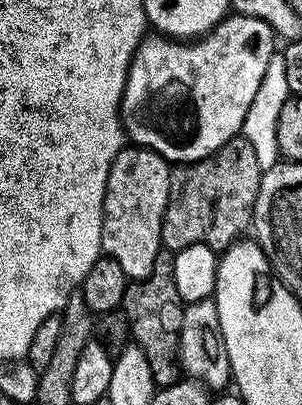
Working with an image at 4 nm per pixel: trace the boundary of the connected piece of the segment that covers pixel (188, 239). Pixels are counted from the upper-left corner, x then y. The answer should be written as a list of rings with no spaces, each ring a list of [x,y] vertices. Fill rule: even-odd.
[[[243,137],[232,139],[222,149],[212,155],[199,159],[196,163],[186,163],[172,167],[172,184],[168,208],[162,221],[161,244],[169,247],[169,252],[175,253],[190,245],[202,243],[210,250],[223,253],[245,234],[244,231],[253,226],[252,214],[256,208],[256,198],[260,192],[260,177],[262,169],[258,165],[258,156],[254,153],[254,145]]]

